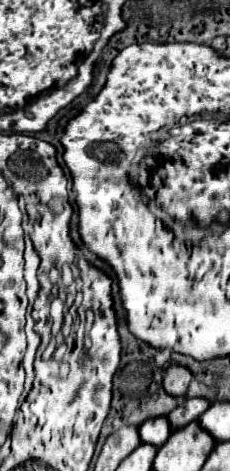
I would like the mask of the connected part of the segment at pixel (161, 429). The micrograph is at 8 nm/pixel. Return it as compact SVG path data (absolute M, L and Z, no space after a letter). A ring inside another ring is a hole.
M156 416L146 420L138 430L140 430L142 442L162 446L170 436L170 422L166 420L166 416Z

